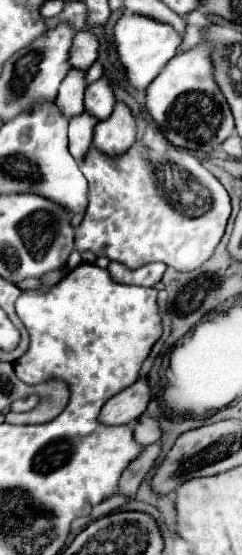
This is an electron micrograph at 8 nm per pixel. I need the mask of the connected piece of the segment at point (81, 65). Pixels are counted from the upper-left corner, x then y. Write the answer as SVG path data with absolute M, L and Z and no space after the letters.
M80 30L74 36L72 48L70 48L70 66L76 70L88 70L92 62L98 58L98 40L92 32Z

